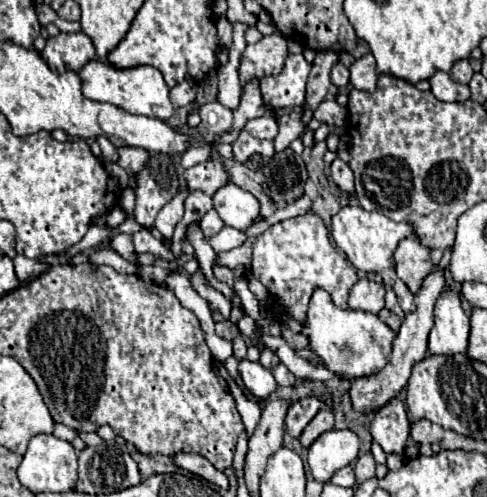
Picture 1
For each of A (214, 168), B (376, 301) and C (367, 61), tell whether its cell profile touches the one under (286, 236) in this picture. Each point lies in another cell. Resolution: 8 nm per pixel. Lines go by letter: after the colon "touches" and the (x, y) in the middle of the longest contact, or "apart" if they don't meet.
A: apart
B: touches (348, 291)
C: apart

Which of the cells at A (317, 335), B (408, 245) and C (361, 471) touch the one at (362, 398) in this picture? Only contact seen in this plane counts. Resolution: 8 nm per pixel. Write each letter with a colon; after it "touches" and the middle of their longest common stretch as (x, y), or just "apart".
A: touches (381, 368)
B: touches (424, 279)
C: apart

